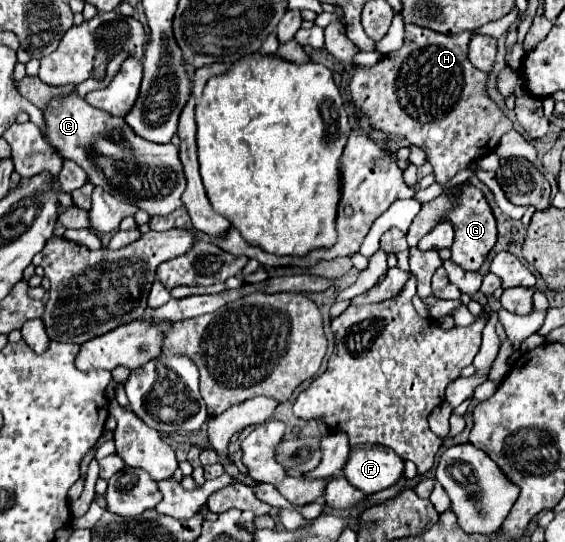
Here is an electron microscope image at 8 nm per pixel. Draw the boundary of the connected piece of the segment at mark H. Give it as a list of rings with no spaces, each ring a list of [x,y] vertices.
[[[406,23],[404,45],[398,51],[382,55],[372,67],[356,67],[350,81],[350,93],[356,107],[362,107],[374,129],[408,139],[412,145],[424,149],[428,163],[434,167],[436,183],[448,183],[458,171],[466,169],[472,159],[492,153],[504,133],[512,129],[512,121],[488,99],[486,73],[478,71],[468,61],[468,43],[472,33],[442,35],[432,29]]]

